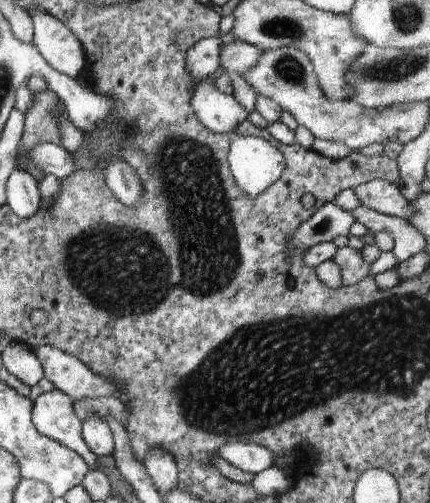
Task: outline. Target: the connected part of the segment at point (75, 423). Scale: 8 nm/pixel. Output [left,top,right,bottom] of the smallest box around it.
[32,388,100,471]

